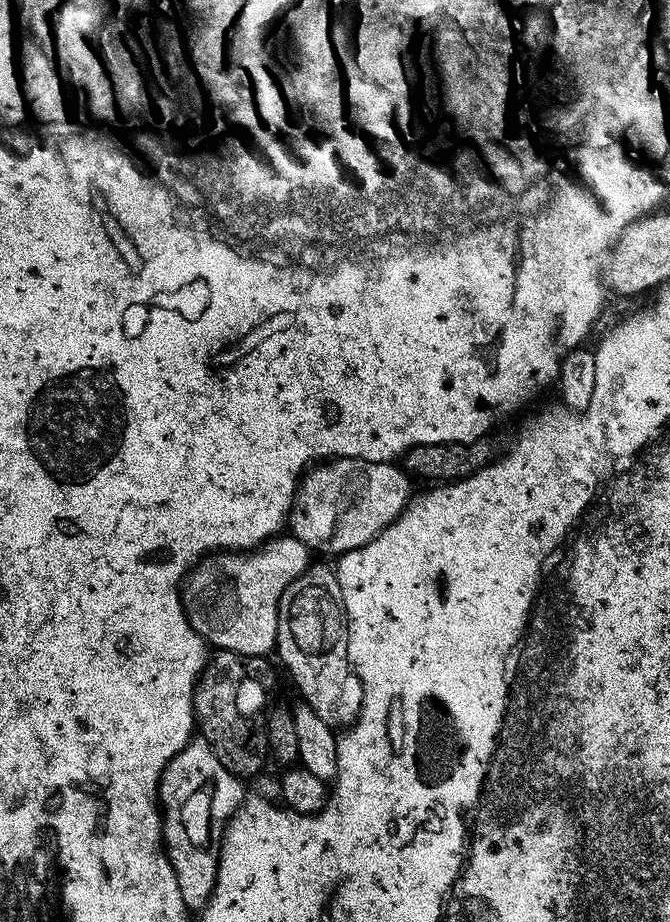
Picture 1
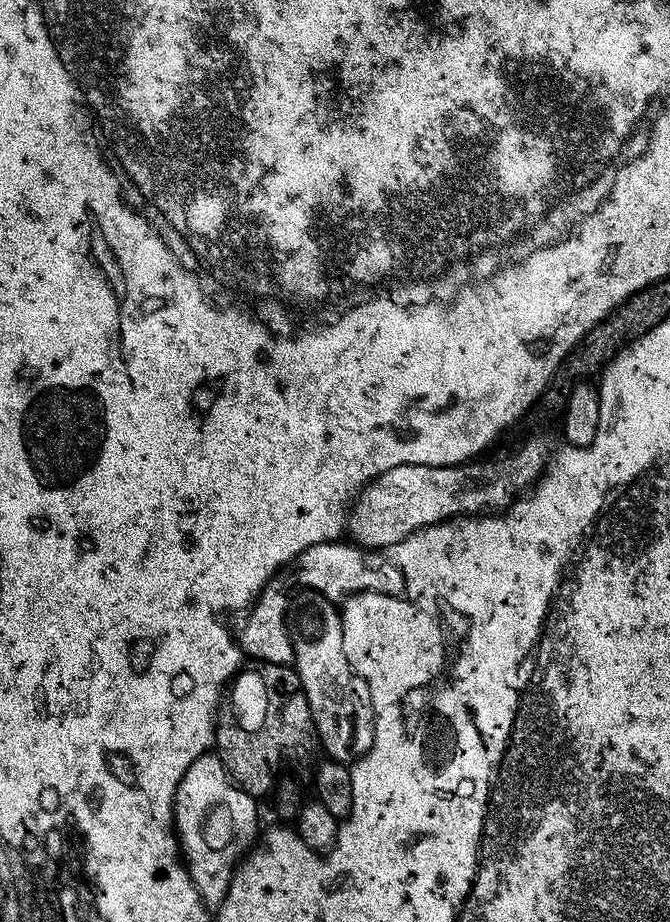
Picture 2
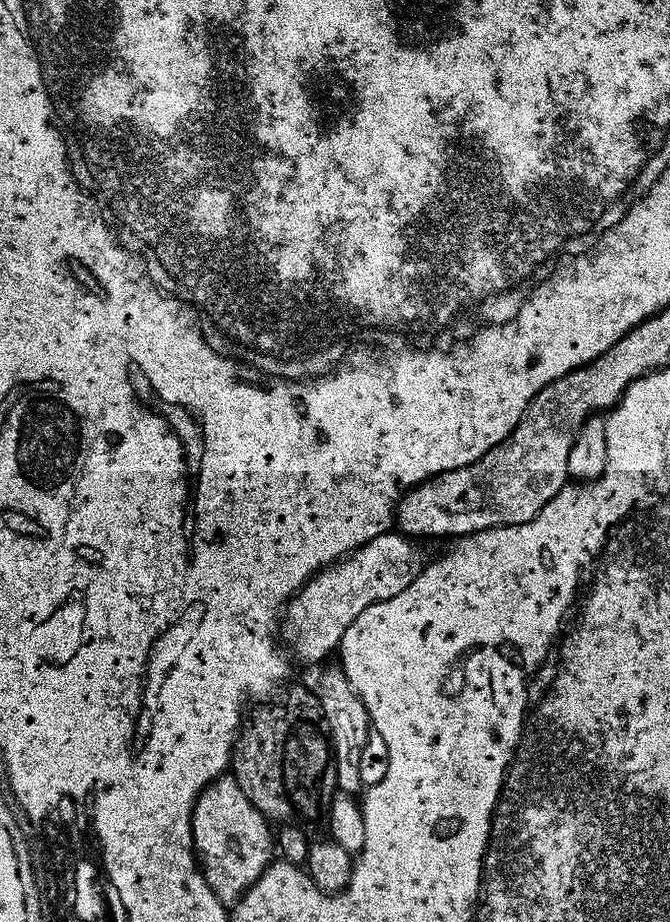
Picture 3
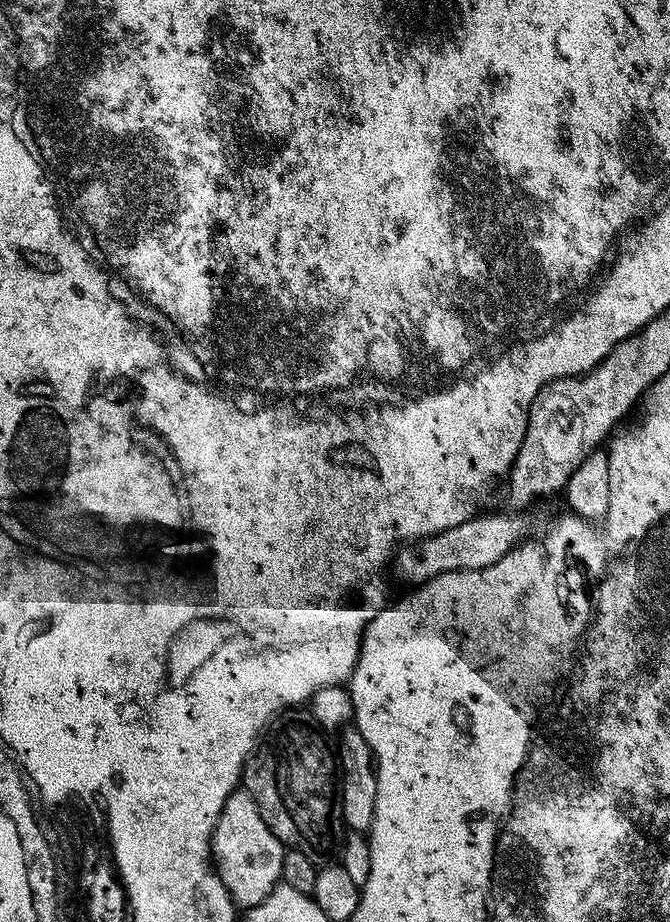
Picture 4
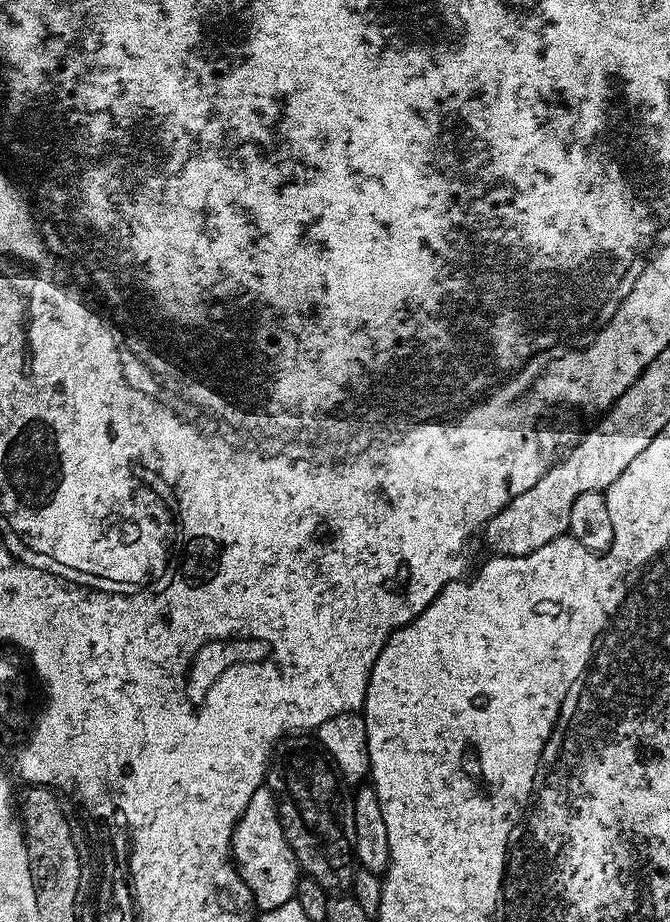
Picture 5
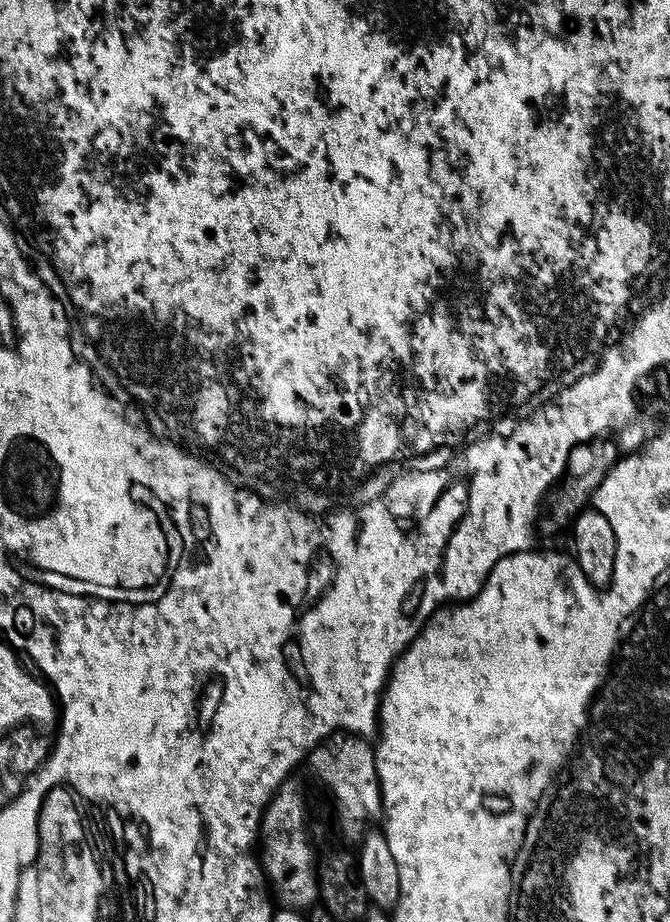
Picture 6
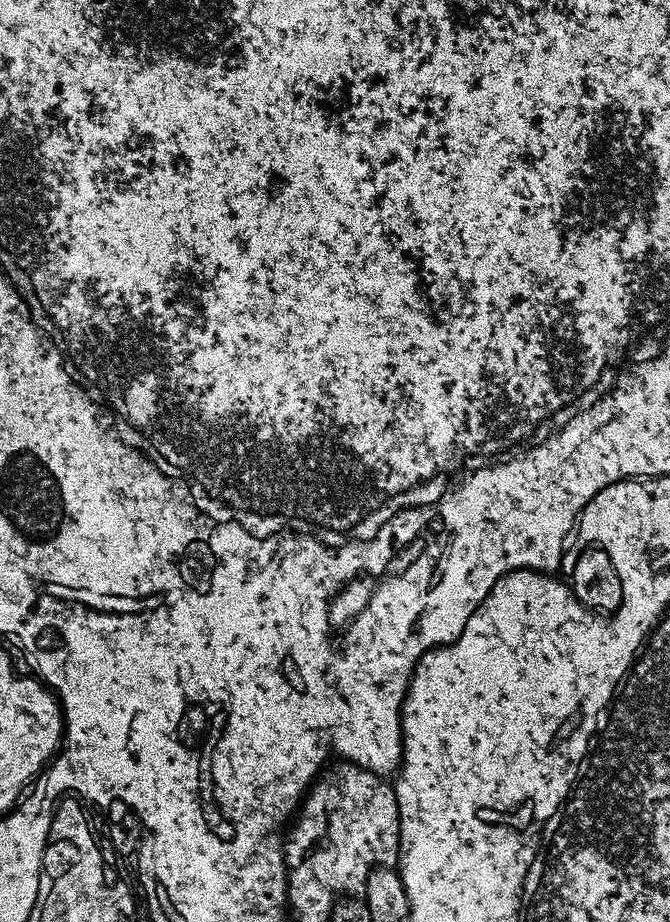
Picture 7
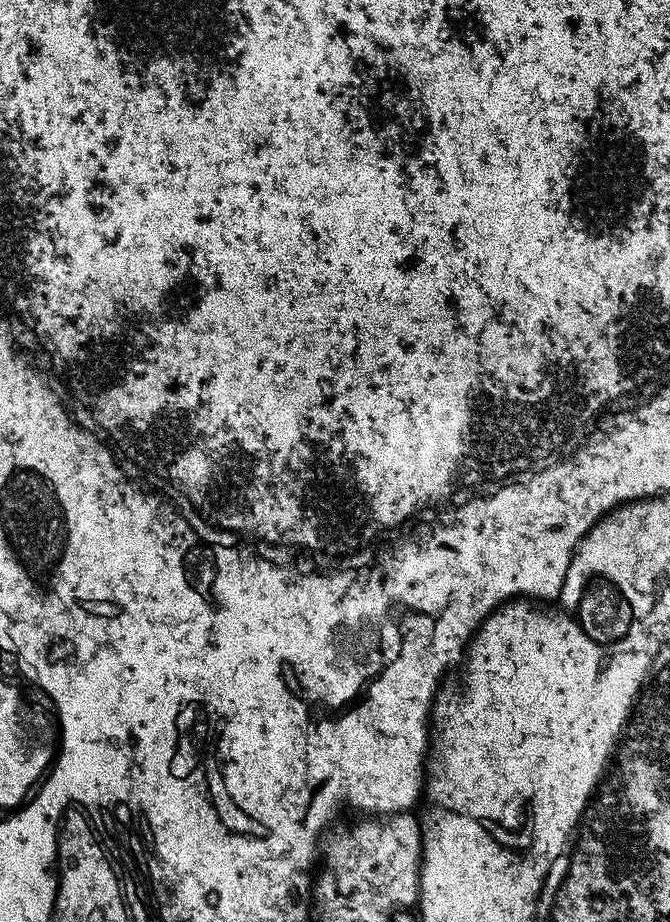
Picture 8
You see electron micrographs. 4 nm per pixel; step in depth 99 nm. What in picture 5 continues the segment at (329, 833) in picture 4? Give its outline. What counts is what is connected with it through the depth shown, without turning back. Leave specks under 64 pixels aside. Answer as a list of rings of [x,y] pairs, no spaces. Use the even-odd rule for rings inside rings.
[[[296,752],[289,760],[275,761],[266,773],[267,787],[277,797],[285,796],[278,804],[280,824],[294,850],[300,871],[305,877],[330,894],[340,894],[351,889],[354,873],[354,814],[351,799],[336,789],[337,773],[331,767],[316,768],[312,760]]]

